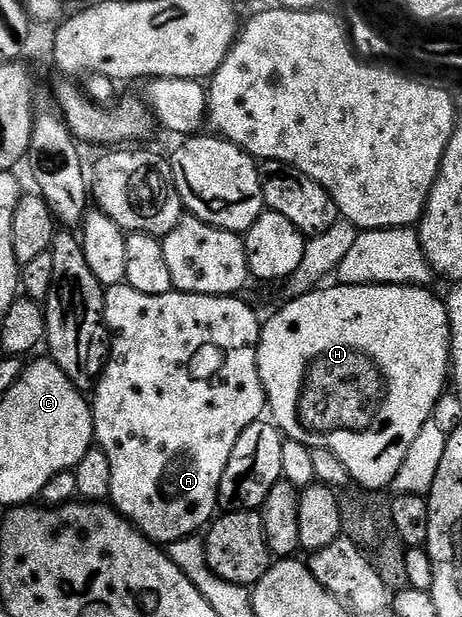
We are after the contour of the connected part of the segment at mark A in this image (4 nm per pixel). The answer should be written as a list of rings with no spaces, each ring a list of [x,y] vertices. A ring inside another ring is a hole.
[[[127,283],[109,285],[105,288],[104,324],[108,326],[110,334],[110,348],[108,361],[104,365],[104,374],[97,381],[90,397],[92,431],[95,444],[104,452],[106,459],[110,459],[111,504],[153,543],[167,543],[199,534],[201,532],[199,529],[203,530],[217,516],[218,487],[222,483],[222,471],[226,471],[226,463],[230,463],[230,451],[234,451],[238,435],[242,435],[242,431],[246,431],[250,423],[265,416],[268,397],[264,394],[264,384],[256,362],[256,344],[260,341],[262,321],[261,318],[256,318],[256,312],[253,306],[236,295],[211,297],[175,291],[166,295],[142,295],[142,291],[134,291],[134,287],[130,287]]]

